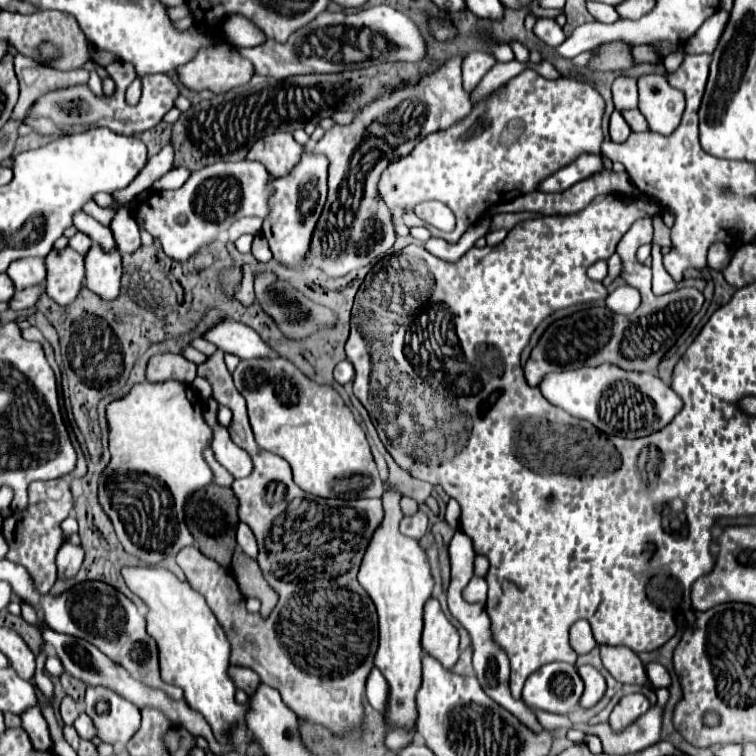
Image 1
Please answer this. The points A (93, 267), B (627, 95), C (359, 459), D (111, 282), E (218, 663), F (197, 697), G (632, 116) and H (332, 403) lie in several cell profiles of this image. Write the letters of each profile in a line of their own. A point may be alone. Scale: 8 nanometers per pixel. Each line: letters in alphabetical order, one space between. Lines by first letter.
A D
B
C H
E F
G

